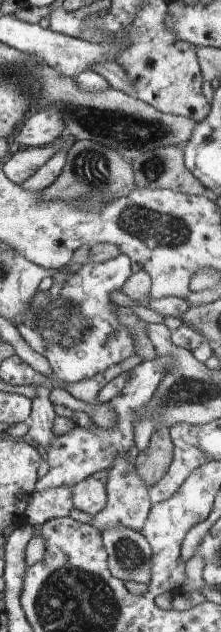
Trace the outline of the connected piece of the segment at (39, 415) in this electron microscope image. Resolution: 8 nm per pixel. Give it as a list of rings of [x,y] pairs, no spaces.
[[[34,387],[37,395],[30,401],[32,402],[31,425],[28,435],[44,449],[51,447],[51,441],[57,437],[53,433],[53,423],[58,415],[54,405],[49,400],[49,390],[45,387]]]

